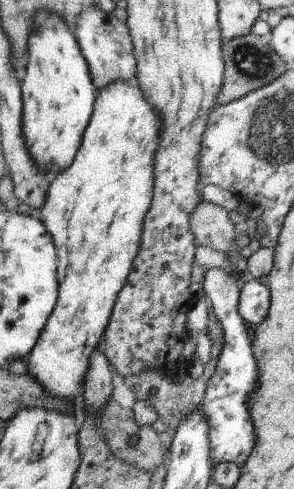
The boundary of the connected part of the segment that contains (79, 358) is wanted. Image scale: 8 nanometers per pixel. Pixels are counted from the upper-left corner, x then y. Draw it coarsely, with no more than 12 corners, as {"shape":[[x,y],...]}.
{"shape":[[98,89],[38,210],[59,308],[29,358],[75,398],[141,250],[162,121]]}

